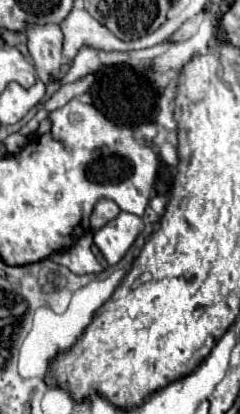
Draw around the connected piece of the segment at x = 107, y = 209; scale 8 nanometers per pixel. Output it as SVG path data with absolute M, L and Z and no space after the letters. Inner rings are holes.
M99 200L93 208L93 214L91 214L91 228L95 228L95 230L101 228L109 220L113 220L117 214L119 214L119 206L115 202Z

